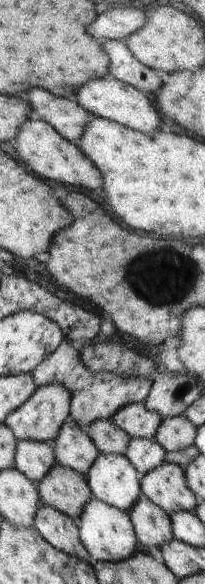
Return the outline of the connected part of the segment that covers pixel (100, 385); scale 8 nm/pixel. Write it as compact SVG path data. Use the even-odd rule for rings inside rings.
M64 339L63 343L49 354L49 357L45 357L33 369L31 375L37 387L55 383L69 390L71 393L69 418L84 430L87 430L93 421L111 419L125 405L144 402L153 383L153 379L149 377L123 376L87 369L81 361L80 352L76 351L67 339Z

